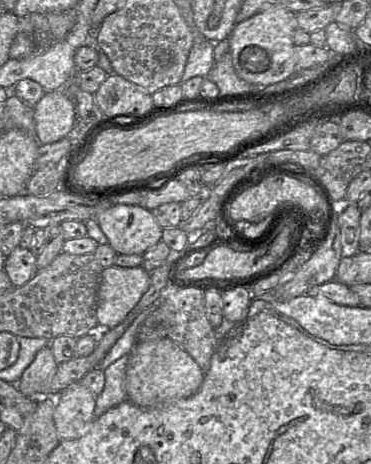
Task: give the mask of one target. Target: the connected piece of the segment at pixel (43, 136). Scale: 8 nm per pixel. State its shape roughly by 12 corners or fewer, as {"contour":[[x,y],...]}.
{"contour":[[62,90],[46,92],[33,110],[39,144],[62,140],[76,106]]}

